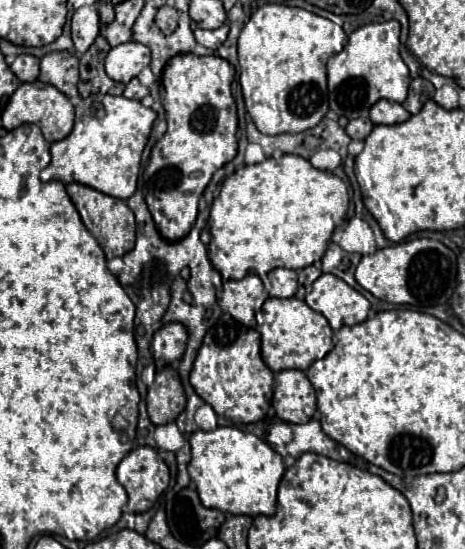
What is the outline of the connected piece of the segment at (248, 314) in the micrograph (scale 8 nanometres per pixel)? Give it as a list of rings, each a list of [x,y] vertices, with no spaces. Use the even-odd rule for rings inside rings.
[[[248,274],[242,280],[226,280],[222,290],[218,292],[218,306],[234,320],[242,322],[248,328],[254,328],[254,308],[260,294],[264,294],[264,286],[254,274]]]

